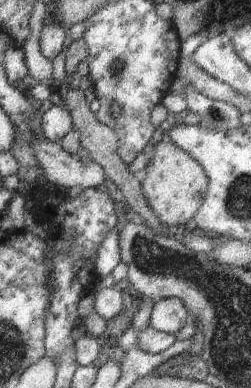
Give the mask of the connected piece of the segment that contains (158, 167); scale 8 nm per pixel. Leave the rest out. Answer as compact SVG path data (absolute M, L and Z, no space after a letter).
M167 137L156 143L152 149L153 154L143 173L139 175L146 202L159 220L166 222L172 231L181 225L191 226L194 215L209 191L209 180L204 169L197 160Z

